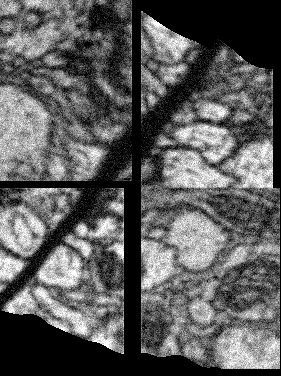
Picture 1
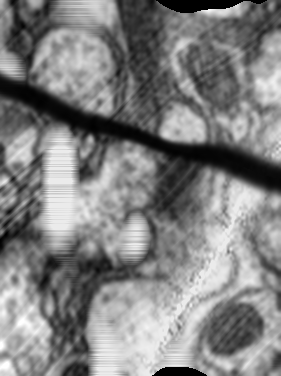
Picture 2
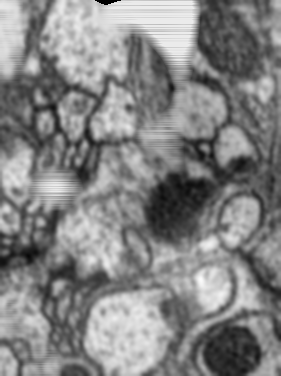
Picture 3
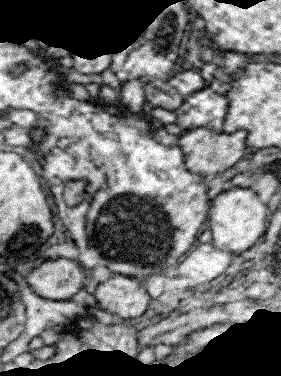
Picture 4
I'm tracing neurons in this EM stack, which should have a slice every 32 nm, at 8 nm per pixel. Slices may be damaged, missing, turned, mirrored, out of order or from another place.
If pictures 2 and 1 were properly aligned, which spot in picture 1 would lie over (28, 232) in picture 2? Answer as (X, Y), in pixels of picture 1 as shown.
(124, 60)

